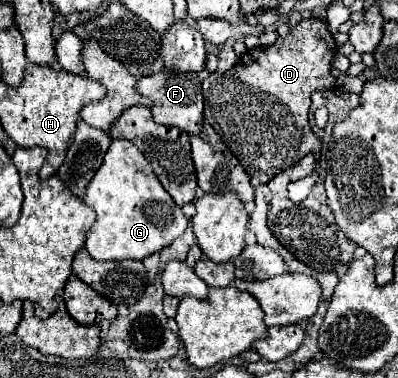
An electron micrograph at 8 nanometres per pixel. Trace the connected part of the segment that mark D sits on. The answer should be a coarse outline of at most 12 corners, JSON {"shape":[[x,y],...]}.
{"shape":[[309,18],[201,86],[205,120],[267,184],[321,142],[337,46]]}

